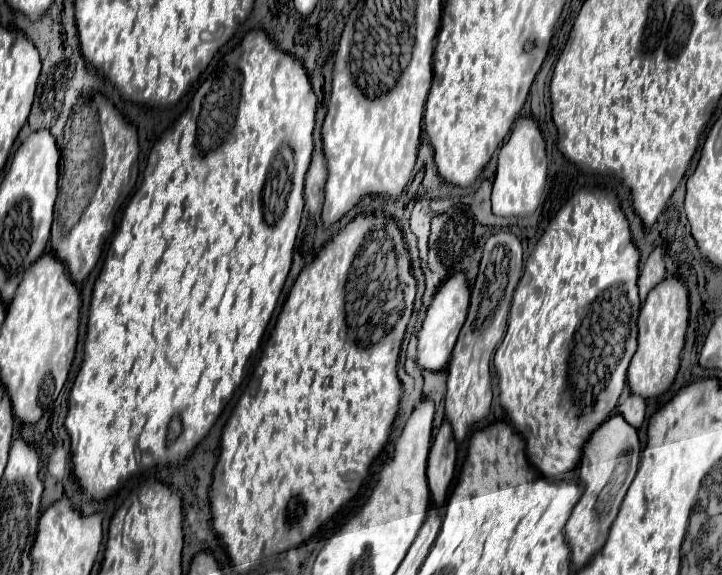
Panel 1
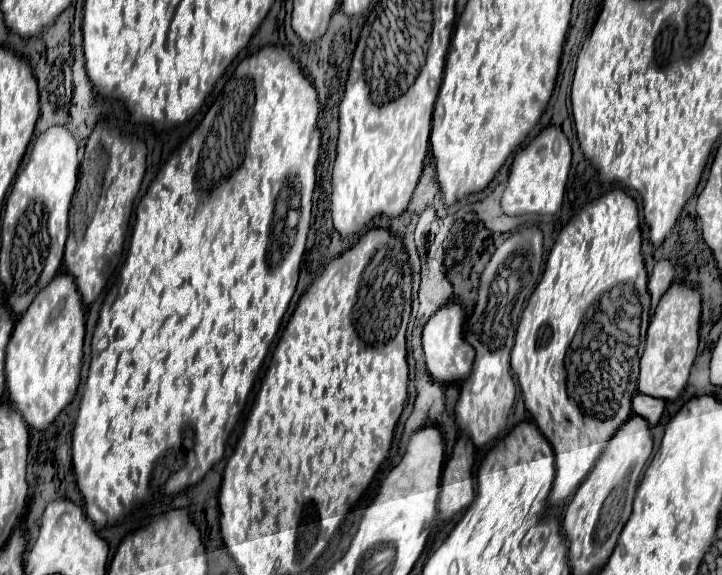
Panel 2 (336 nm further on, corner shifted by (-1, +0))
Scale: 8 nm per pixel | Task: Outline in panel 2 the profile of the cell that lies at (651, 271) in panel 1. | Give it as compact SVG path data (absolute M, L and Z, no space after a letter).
M667 259L657 261L651 277L649 277L649 293L651 293L651 311L655 311L659 299L663 297L663 293L669 289L673 281L673 265Z

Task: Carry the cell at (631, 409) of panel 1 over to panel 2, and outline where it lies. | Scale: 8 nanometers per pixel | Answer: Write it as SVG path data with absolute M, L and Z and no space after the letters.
M635 393L635 397L633 397L633 413L647 419L651 427L655 427L659 423L663 409L665 409L665 401L661 401L661 399L655 399L655 397L649 397L643 393Z

